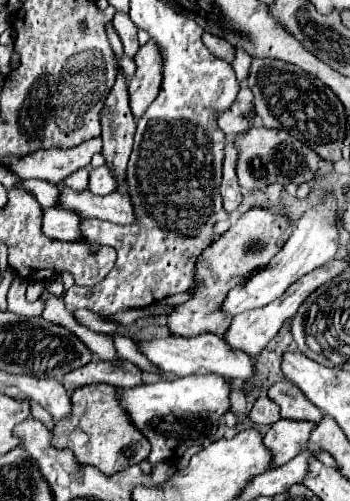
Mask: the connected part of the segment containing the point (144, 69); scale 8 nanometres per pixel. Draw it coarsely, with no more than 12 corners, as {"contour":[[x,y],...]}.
{"contour":[[148,40],[138,50],[128,82],[132,114],[158,96],[162,54]]}

